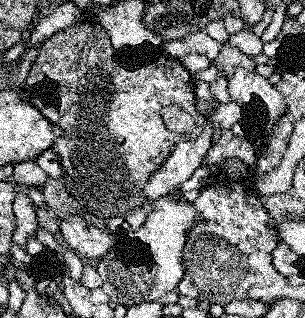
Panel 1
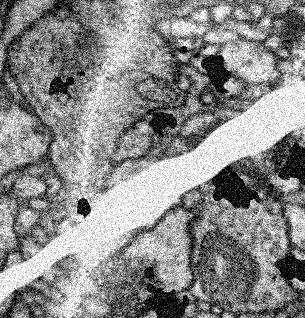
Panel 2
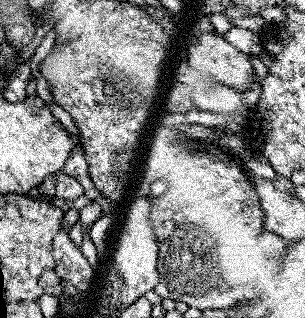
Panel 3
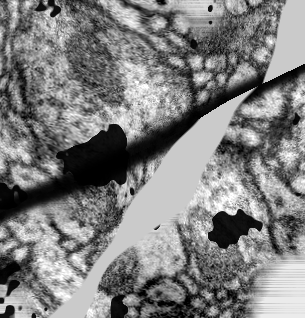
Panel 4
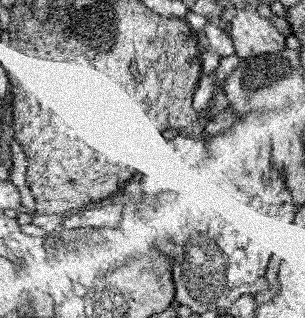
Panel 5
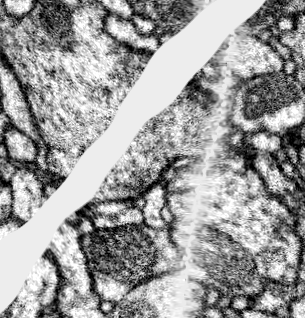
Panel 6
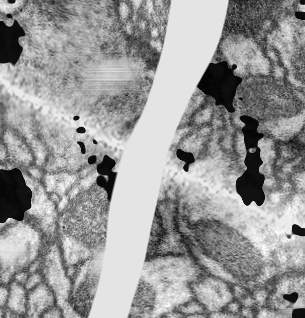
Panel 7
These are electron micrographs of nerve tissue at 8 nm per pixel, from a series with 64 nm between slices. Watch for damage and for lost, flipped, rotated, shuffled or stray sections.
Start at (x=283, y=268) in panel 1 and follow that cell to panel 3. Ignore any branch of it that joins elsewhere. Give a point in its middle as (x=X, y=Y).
(x=270, y=249)

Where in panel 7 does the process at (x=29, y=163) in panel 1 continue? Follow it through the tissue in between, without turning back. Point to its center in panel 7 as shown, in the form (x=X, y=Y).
(x=19, y=152)

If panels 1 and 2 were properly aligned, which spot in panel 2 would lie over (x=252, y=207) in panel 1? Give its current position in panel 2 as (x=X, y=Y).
(x=266, y=207)

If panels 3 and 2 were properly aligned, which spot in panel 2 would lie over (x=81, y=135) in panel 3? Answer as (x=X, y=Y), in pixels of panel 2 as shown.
(x=46, y=124)

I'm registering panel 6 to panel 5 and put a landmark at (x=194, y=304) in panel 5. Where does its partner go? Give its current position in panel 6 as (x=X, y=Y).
(x=216, y=290)

